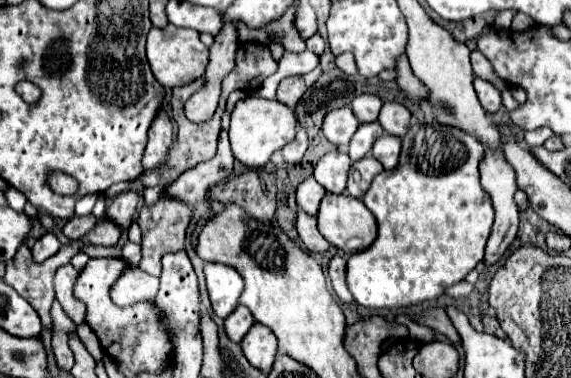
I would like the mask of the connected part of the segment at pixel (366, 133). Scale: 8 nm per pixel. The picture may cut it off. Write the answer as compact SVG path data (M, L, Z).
M375 121L371 125L363 125L361 123L359 129L355 131L355 135L351 137L351 143L349 143L349 157L351 157L351 161L363 159L371 151L375 139L381 137L381 135L383 135L383 127L379 125L379 121Z

